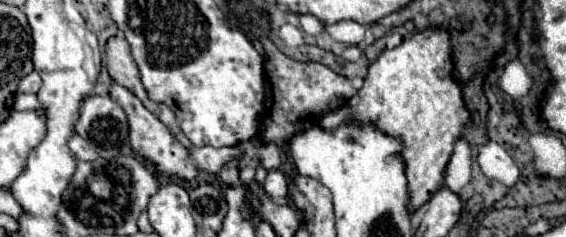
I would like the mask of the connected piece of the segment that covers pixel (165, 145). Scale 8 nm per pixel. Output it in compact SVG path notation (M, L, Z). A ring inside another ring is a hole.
M111 84L111 92L109 92L109 96L125 110L125 114L127 114L127 122L129 122L129 130L131 130L131 148L139 154L139 156L143 156L145 160L149 160L155 168L157 168L157 172L163 176L163 178L183 178L183 180L193 180L195 176L197 176L197 166L195 166L195 162L193 162L193 158L191 158L191 152L185 148L185 146L181 146L181 142L177 142L175 138L173 138L173 134L169 132L169 128L157 118L157 116L153 116L143 104L141 104L141 100L133 94L133 92L129 92L127 88L123 88L123 86L119 86L119 84Z

